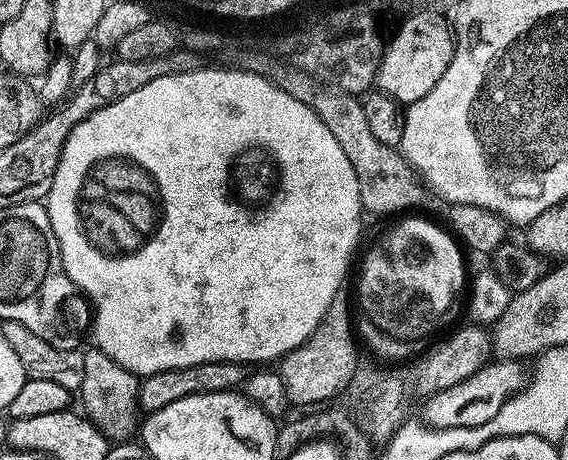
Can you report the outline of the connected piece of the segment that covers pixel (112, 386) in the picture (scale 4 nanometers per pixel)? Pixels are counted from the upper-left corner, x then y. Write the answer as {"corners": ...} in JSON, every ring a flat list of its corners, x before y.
{"corners":[[88,349,82,351,84,357,84,381,80,398,82,398,81,410,87,419,105,433,106,438,111,441,126,441,131,438,130,434,135,434,136,424,139,422,140,413,135,407,138,393,139,376,134,375,128,369,124,369,124,365,116,365,116,361,112,361,112,357,108,357,108,353,97,349]]}

